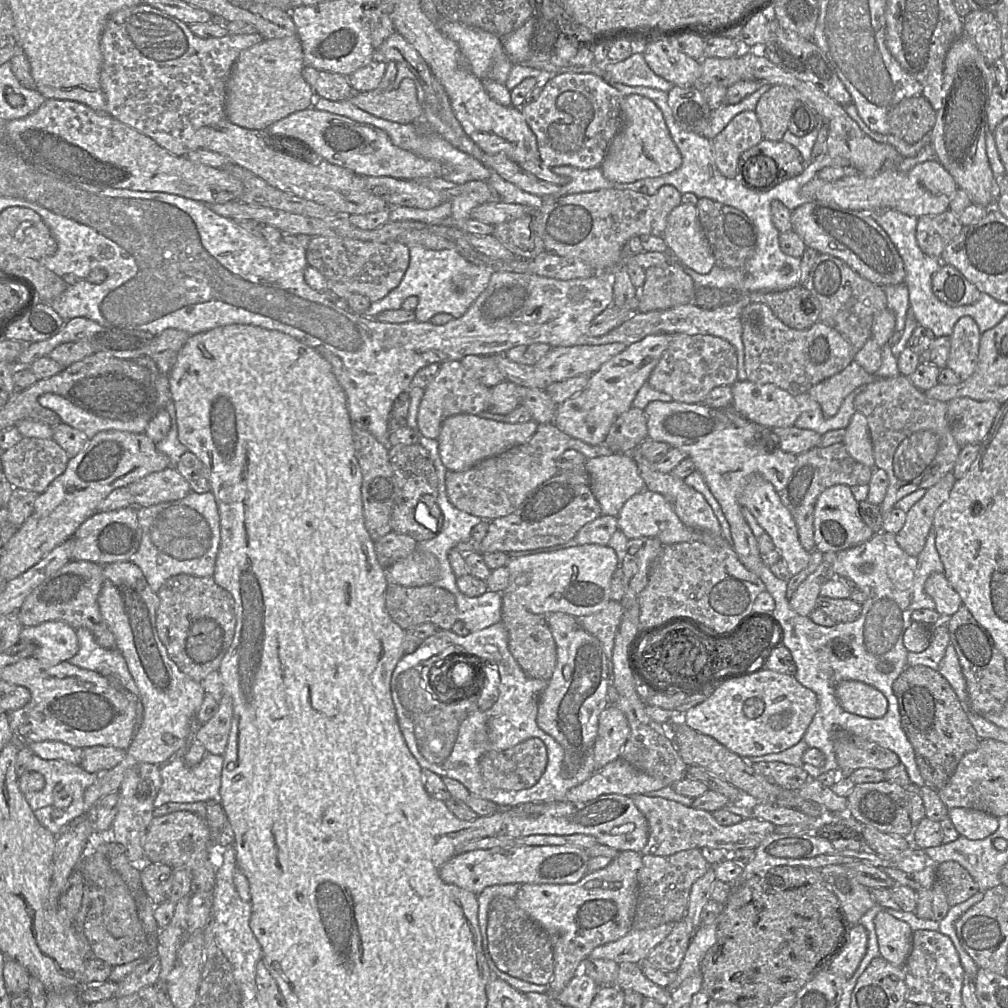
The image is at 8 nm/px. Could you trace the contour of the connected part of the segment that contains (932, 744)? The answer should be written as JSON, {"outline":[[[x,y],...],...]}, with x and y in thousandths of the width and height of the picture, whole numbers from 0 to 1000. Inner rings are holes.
{"outline":[[[901,660],[885,683],[917,778],[931,785],[940,777],[955,750],[971,740],[972,733],[959,710],[960,703],[933,667],[920,661]]]}

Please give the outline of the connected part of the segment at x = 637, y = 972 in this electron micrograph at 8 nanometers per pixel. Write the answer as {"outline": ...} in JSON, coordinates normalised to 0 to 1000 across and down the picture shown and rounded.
{"outline":[[[618,954],[613,957],[610,977],[620,982],[636,986],[639,991],[646,991],[657,998],[665,994],[666,984],[646,974],[631,955]]]}

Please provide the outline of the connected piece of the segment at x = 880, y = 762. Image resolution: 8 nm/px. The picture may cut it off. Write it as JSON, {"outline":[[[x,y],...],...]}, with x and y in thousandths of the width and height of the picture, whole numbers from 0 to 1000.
{"outline":[[[836,723],[826,726],[826,741],[831,763],[837,768],[845,768],[853,762],[879,766],[893,757],[886,745]]]}

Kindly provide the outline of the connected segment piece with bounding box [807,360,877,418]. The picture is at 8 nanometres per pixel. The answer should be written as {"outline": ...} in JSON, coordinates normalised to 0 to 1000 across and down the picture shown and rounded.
{"outline":[[[846,357],[834,369],[806,383],[801,391],[814,403],[818,415],[829,411],[839,393],[847,386],[858,383],[869,376]]]}

